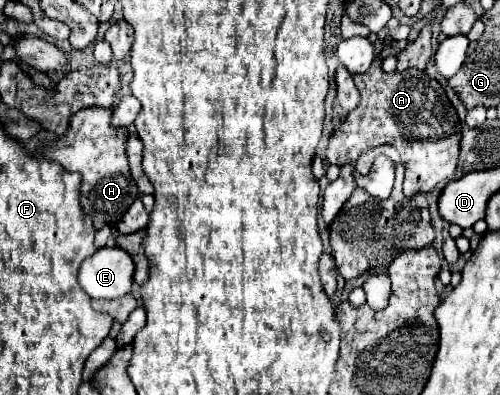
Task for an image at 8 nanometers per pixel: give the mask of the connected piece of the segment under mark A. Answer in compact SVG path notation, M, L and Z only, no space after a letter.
M379 60L367 72L355 74L353 80L361 92L361 100L333 132L325 152L327 162L335 166L355 164L365 150L391 144L399 150L405 168L405 196L433 192L437 186L449 184L455 178L459 158L461 122L443 86L427 72L417 72L415 68L385 74Z

